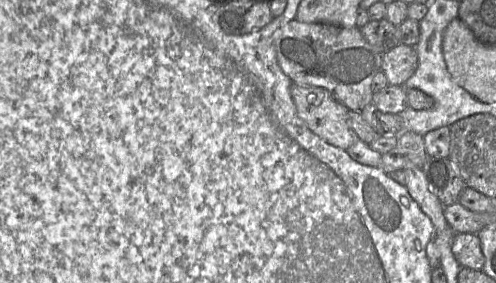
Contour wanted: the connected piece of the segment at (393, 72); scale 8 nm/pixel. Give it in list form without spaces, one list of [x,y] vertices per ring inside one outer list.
[[[399,43],[382,55],[381,70],[391,86],[404,86],[417,66],[418,56],[414,46]]]

